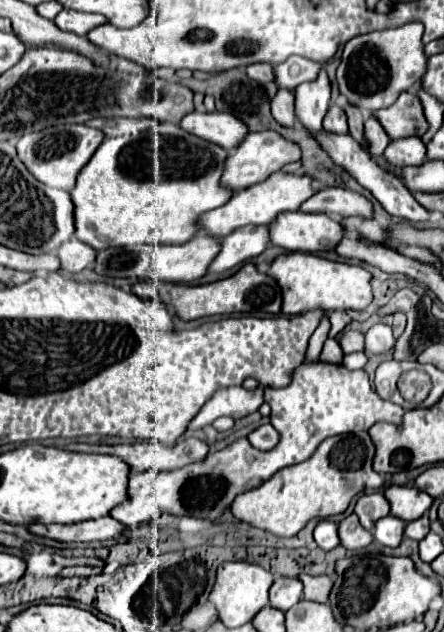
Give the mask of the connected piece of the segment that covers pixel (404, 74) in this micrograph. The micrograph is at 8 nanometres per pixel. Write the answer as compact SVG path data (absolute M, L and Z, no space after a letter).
M404 23L400 27L388 27L382 31L352 37L344 45L342 61L336 73L340 93L346 95L352 105L358 105L362 111L366 111L368 97L372 101L378 101L372 103L370 109L380 109L382 105L390 105L390 101L394 101L398 93L414 89L414 85L424 77L428 61L424 53L422 35L424 35L422 23Z

